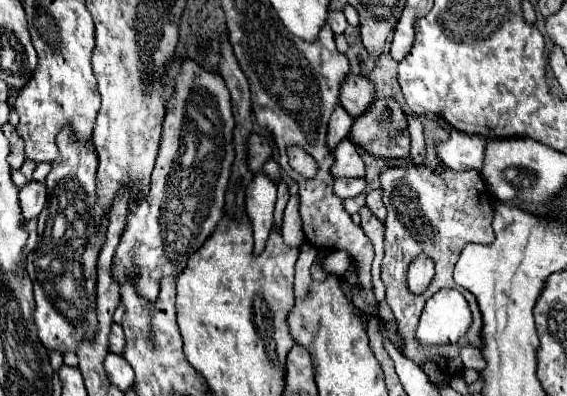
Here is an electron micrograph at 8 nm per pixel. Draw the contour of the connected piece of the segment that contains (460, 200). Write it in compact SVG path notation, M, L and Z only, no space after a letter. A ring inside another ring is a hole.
M426 166L382 170L380 182L382 182L382 192L384 192L384 206L388 210L388 216L384 220L386 256L382 260L382 282L386 284L386 304L392 308L396 322L398 322L398 334L402 338L402 354L418 366L434 362L442 372L460 374L464 370L464 366L460 364L460 348L464 344L436 346L436 348L420 350L416 348L414 332L416 332L416 324L418 324L418 318L420 318L420 312L426 300L442 288L456 288L458 292L464 294L474 314L472 338L464 338L464 340L468 340L476 348L482 348L484 344L482 342L482 314L480 314L478 302L474 294L454 284L452 270L454 270L454 264L462 248L468 242L490 244L494 240L494 232L492 232L494 208L490 204L490 196L486 202L488 188L478 170L464 170L464 172L444 170L442 174L436 174L434 170ZM420 254L428 254L434 260L436 274L426 290L426 296L412 296L412 292L408 290L408 266Z

